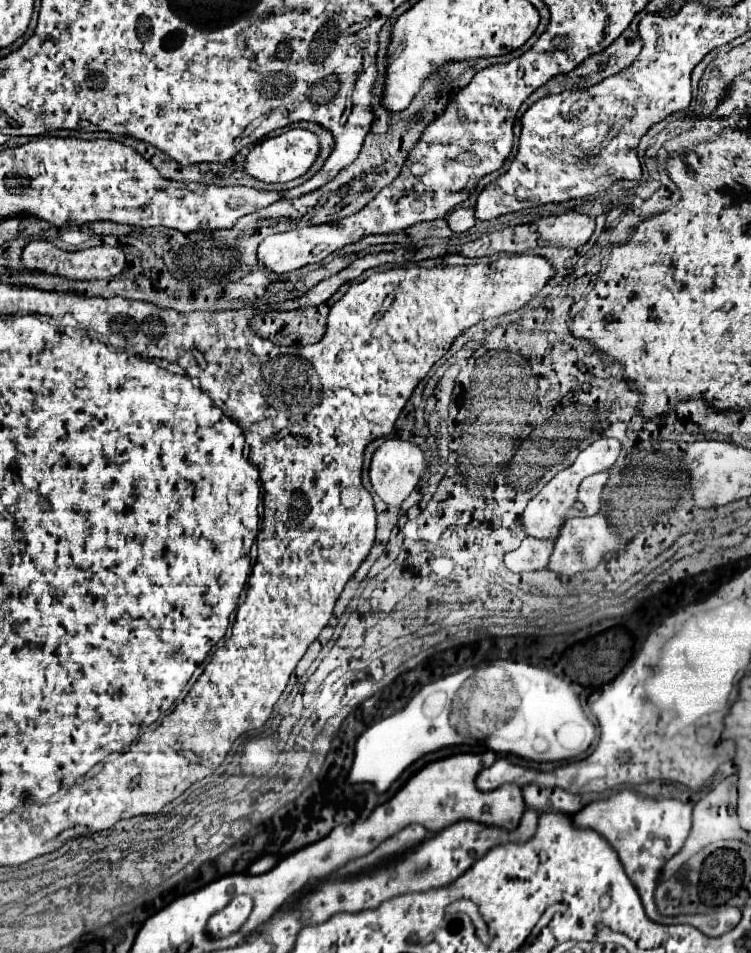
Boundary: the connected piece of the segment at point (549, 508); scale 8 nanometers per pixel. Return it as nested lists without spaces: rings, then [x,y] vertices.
[[[553,481],[529,501],[523,513],[527,535],[533,535],[537,539],[553,537],[553,531],[559,531],[557,523],[561,523],[561,515],[565,515],[563,507],[567,507],[567,503],[557,503],[557,489],[551,485]]]

